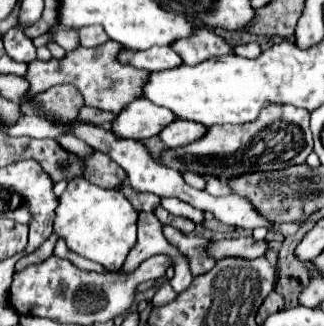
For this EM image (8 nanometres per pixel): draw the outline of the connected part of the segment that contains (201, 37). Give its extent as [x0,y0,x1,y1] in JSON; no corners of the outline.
[171,27,233,65]

